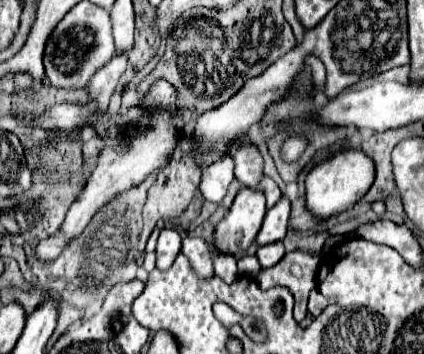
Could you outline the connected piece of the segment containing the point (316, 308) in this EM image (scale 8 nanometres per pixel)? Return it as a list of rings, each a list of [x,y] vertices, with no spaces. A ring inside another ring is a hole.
[[[315,287],[311,292],[309,296],[309,302],[308,302],[308,311],[309,313],[314,317],[318,317],[324,308],[330,304],[336,303],[336,298],[328,299],[324,297],[317,287]]]

